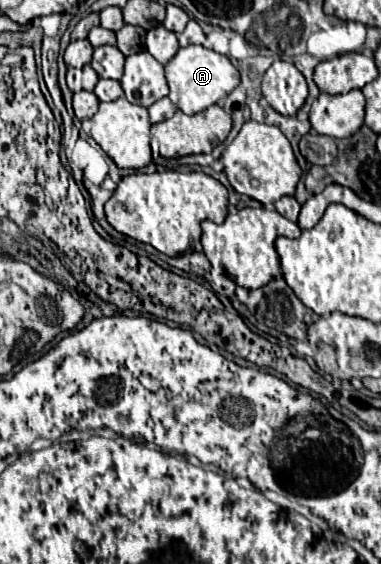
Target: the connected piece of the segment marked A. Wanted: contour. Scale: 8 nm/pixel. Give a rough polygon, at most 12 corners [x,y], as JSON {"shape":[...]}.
{"shape":[[204,46],[166,68],[168,98],[188,116],[230,94],[240,72]]}

